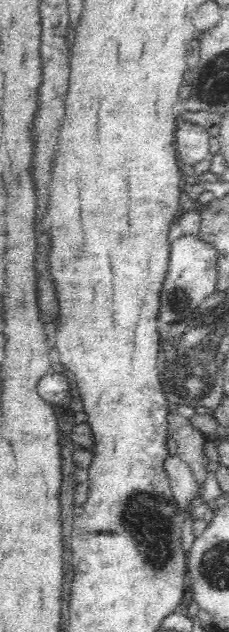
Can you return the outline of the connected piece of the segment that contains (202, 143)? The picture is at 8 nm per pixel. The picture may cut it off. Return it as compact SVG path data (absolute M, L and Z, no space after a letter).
M179 120L175 132L176 156L184 165L190 166L210 158L208 151L210 137L204 128L190 121Z

